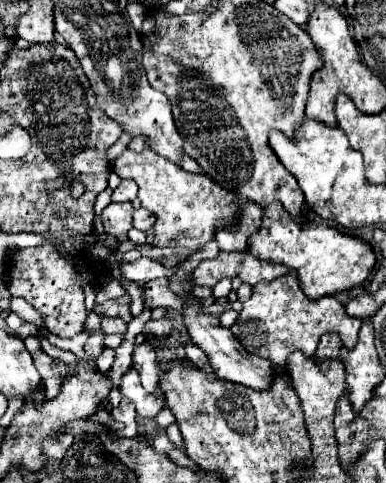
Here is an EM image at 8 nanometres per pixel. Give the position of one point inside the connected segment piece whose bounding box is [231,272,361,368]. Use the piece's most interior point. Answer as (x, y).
(278, 318)

